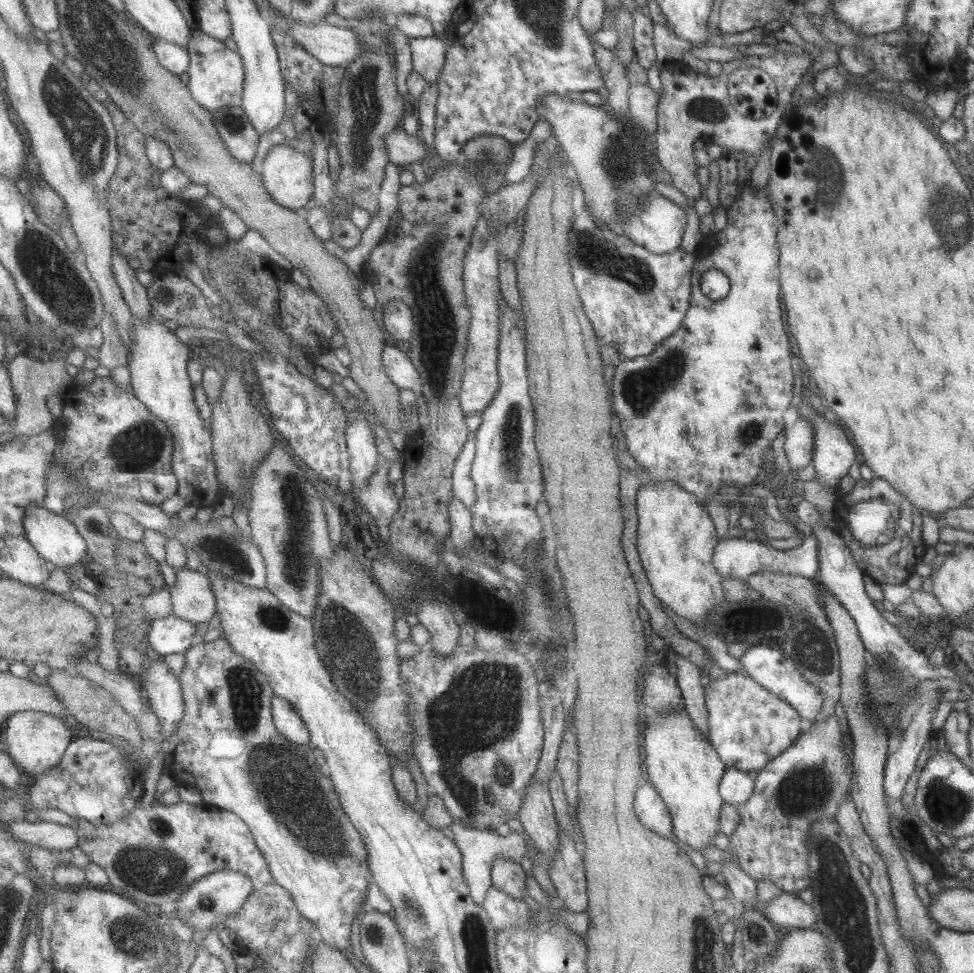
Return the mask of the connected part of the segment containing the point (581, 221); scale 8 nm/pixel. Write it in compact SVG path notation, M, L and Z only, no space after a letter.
M583 205L576 212L569 238L569 262L584 310L601 344L643 344L619 346L621 357L632 359L648 355L656 344L675 332L689 308L695 257L681 248L673 253L651 253L623 234L596 225L588 205Z

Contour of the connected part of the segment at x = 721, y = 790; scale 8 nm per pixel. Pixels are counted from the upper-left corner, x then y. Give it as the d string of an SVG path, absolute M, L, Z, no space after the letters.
M726 767L718 785L718 794L725 804L743 805L753 793L754 782L746 772Z

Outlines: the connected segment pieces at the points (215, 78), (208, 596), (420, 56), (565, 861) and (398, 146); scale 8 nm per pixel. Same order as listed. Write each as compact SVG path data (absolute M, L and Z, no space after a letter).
M196 28L191 35L188 51L191 64L188 70L188 87L199 104L217 112L222 108L242 106L244 103L244 84L246 70L244 57L239 51L229 50L225 42L213 38L203 29Z
M187 566L177 569L175 573L177 581L170 588L173 615L195 624L209 622L217 614L217 599L213 594L209 575L201 570L191 570Z
M413 38L410 39L413 68L420 72L429 85L434 85L446 65L449 52L448 40L441 38Z
M561 828L561 847L557 851L550 875L557 887L558 896L571 912L585 912L591 909L588 895L588 878L584 856L580 854L573 837Z
M401 126L386 136L386 143L390 162L405 167L420 162L429 151L419 133L409 135Z

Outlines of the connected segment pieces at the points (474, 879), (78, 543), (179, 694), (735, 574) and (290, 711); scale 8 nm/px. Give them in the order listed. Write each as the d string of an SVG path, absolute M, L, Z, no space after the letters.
M453 822L450 830L454 835L454 841L461 849L464 857L464 875L468 879L468 885L473 898L478 905L482 905L492 887L492 869L495 861L509 859L520 863L528 857L527 840L520 835L520 831L511 832L502 836L492 830L477 829L476 827L465 828L461 824Z
M29 505L28 514L25 516L24 527L26 537L33 543L33 546L45 557L53 567L69 568L81 564L83 558L92 557L88 554L88 541L64 515L53 513L41 505Z
M167 663L147 665L144 685L153 713L161 718L161 733L170 740L185 717L186 704L179 676L175 676Z
M810 533L802 534L802 542L799 546L785 550L777 550L765 543L761 543L757 539L747 540L743 537L728 537L723 541L718 541L714 546L712 563L723 580L745 580L749 575L755 575L760 572L773 572L803 576L805 578L816 578L819 570L817 545L815 537Z
M275 696L272 703L274 724L279 733L288 737L289 741L299 745L311 743L309 726L305 725L305 721L301 719L301 714L297 712L293 704L280 696Z

